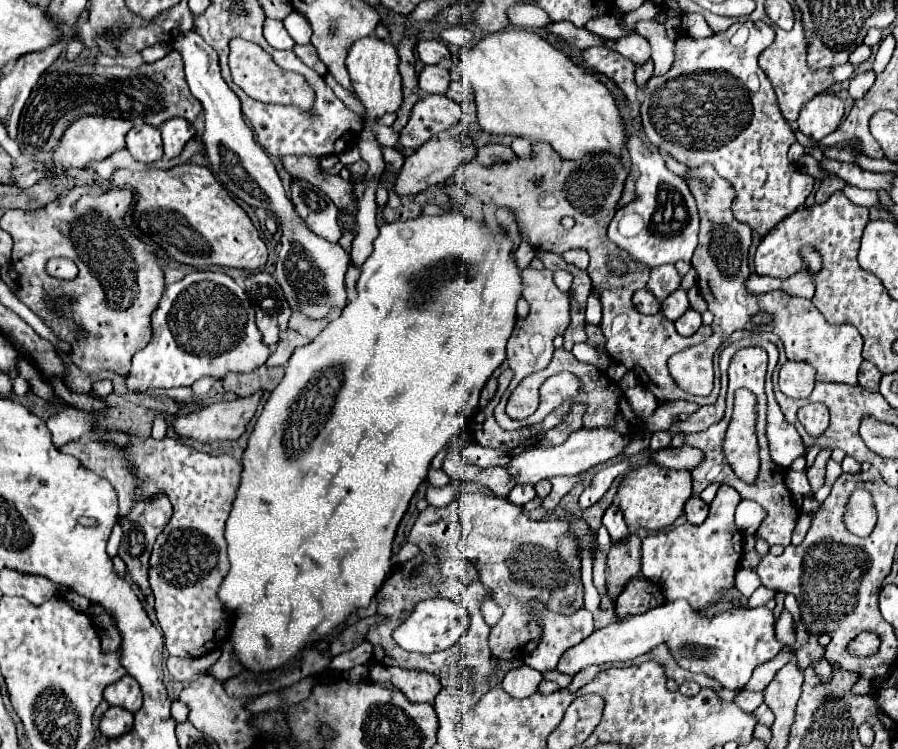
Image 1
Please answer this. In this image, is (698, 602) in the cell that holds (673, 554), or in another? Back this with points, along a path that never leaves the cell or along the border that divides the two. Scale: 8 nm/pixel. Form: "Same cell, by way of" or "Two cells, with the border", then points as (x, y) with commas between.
Same cell, by way of (701, 598)

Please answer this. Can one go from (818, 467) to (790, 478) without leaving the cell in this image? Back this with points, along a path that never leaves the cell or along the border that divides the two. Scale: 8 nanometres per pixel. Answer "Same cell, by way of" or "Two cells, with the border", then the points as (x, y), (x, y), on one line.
Two cells, with the border (806, 472), (806, 476), (808, 477), (809, 483), (811, 484), (812, 490), (814, 492)

